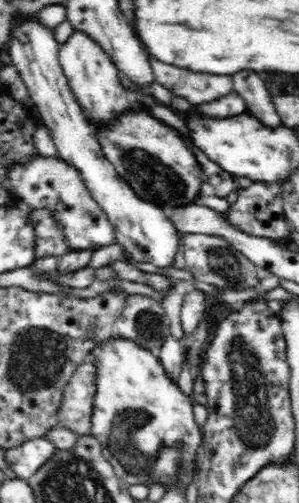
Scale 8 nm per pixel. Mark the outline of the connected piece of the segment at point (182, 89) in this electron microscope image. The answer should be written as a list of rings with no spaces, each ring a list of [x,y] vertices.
[[[150,53],[148,54],[151,68],[156,76],[155,81],[162,84],[164,88],[168,88],[172,94],[186,98],[190,104],[212,102],[234,90],[230,76],[214,76],[214,74],[198,74],[190,70],[180,70],[176,66],[158,62]]]

